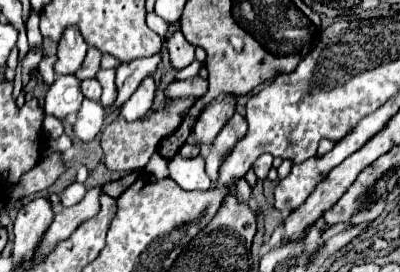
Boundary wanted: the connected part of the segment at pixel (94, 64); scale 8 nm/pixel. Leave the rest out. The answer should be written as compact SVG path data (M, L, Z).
M90 48L88 54L86 54L86 58L84 58L84 62L82 62L82 66L80 66L80 70L78 70L78 74L74 74L74 76L76 76L78 80L94 78L96 72L100 70L100 56L102 56L100 50Z

